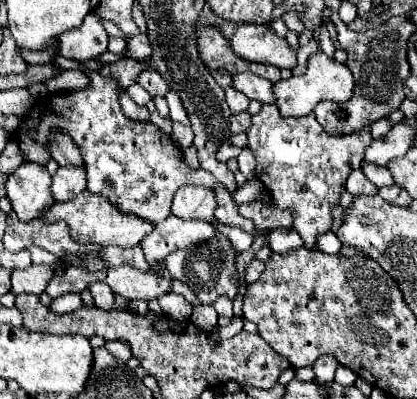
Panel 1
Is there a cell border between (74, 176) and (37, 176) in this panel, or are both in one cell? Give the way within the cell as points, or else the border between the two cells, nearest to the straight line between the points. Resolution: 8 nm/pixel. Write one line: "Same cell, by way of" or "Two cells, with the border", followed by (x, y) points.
Two cells, with the border (52, 176), (51, 193), (53, 194), (54, 202)

